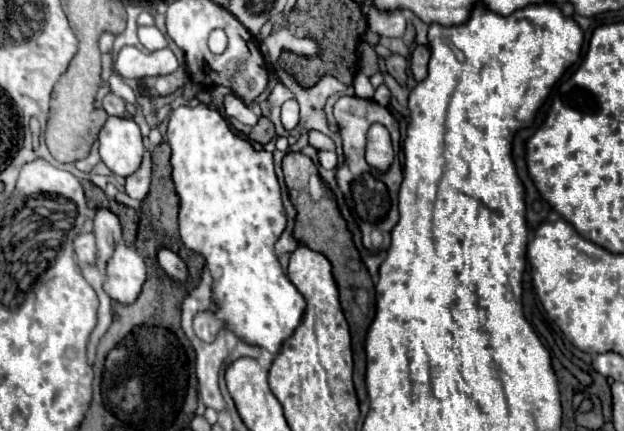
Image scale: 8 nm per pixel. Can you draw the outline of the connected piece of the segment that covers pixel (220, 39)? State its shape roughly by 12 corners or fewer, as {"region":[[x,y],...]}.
{"region":[[222,30],[210,34],[210,50],[224,52],[228,46]]}

